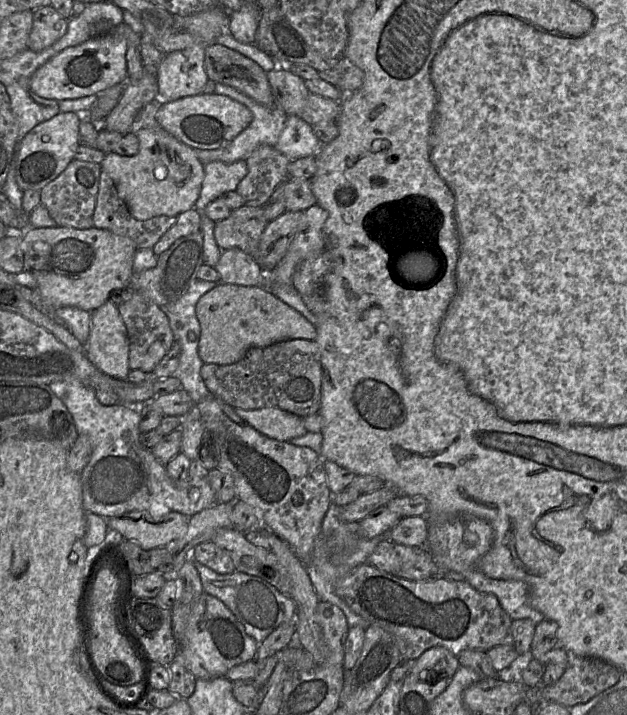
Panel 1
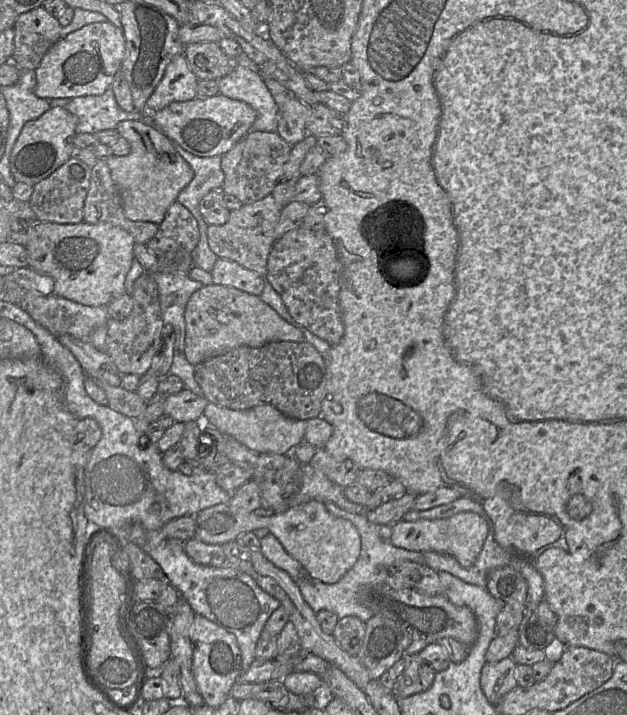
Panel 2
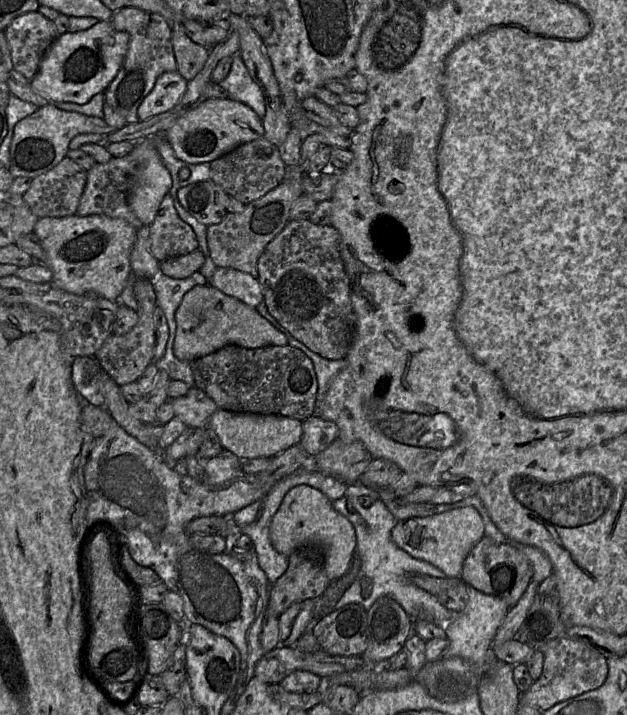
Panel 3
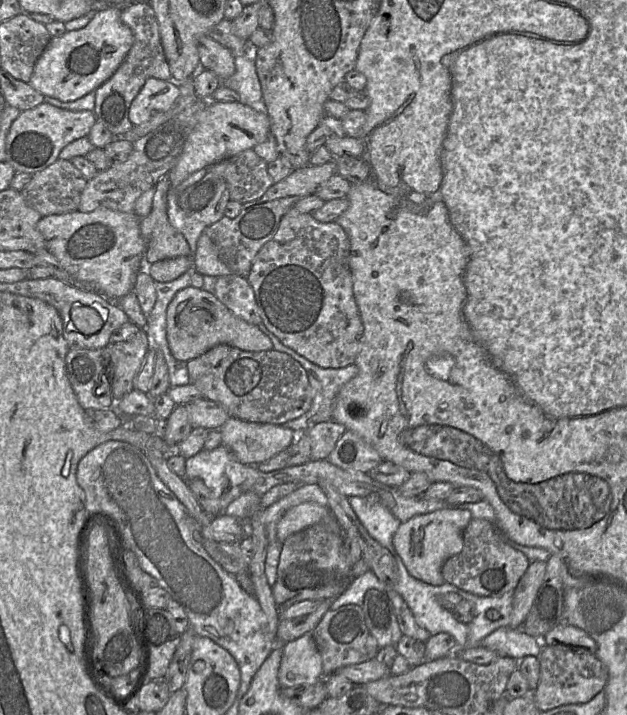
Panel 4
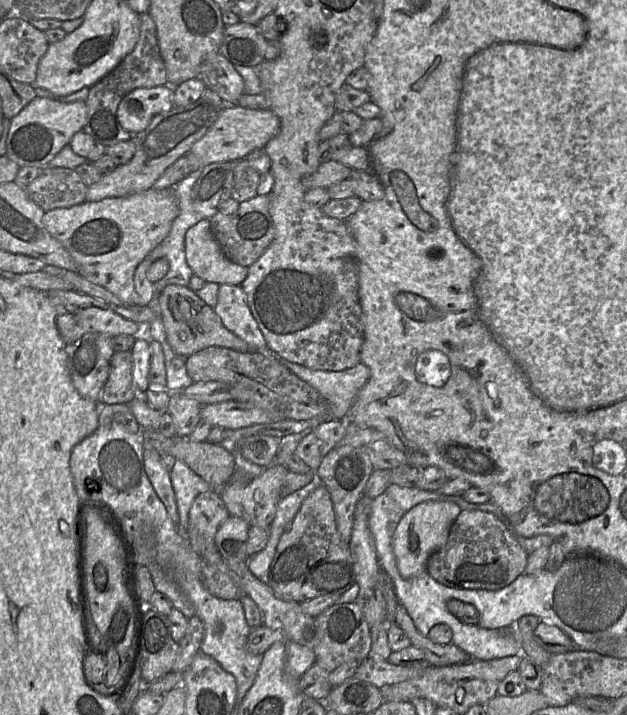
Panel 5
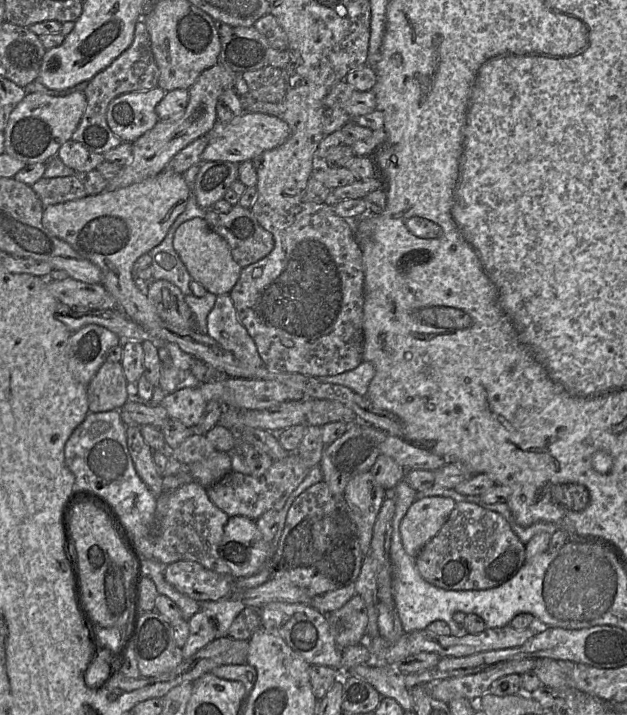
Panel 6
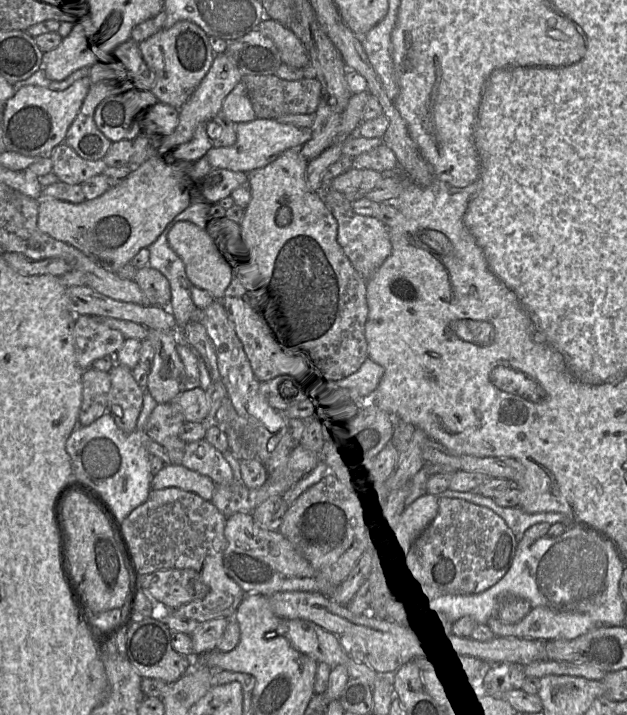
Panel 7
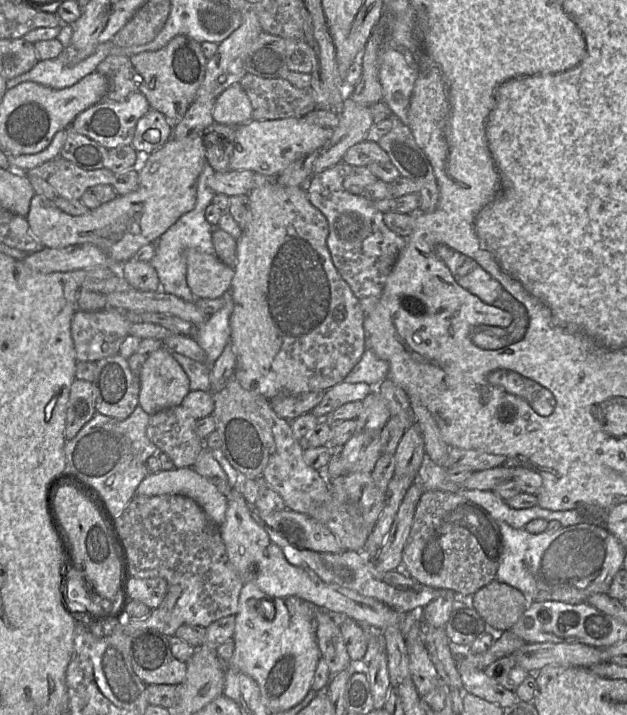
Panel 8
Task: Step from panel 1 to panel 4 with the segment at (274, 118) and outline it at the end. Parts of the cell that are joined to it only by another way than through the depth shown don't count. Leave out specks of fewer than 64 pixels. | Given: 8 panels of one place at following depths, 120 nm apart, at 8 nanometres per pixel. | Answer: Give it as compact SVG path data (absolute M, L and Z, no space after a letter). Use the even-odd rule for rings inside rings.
M244 56L234 57L235 72L221 84L238 93L239 102L265 111L255 62Z

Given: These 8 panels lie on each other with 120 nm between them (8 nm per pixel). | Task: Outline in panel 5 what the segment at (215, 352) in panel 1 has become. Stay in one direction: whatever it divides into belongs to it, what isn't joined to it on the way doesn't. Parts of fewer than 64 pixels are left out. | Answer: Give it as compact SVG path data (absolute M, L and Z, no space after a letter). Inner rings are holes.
M166 286L159 295L158 303L167 341L177 355L188 358L208 347L224 347L241 352L251 351L245 341L223 325L214 308L207 305L188 286Z

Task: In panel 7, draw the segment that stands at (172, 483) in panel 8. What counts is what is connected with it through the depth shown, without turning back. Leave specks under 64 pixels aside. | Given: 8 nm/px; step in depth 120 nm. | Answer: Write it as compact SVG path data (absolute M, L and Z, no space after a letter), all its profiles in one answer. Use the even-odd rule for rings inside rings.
M170 464L152 476L151 488L161 490L176 487L192 492L204 500L211 501L216 484L207 476L190 470L183 465Z

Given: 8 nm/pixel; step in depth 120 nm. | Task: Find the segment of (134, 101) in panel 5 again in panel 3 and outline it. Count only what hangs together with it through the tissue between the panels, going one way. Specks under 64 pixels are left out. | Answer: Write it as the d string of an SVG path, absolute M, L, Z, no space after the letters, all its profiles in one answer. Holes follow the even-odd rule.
M177 71L161 74L137 109L139 120L145 121L172 109L185 93L187 82Z

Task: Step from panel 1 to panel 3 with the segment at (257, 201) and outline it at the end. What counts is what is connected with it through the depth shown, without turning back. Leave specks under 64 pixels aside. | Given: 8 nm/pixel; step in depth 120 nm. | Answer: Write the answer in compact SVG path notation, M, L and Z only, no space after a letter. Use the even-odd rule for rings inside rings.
M263 136L238 146L209 164L211 180L219 185L229 197L245 205L264 196L279 185L285 177L286 170L278 146Z

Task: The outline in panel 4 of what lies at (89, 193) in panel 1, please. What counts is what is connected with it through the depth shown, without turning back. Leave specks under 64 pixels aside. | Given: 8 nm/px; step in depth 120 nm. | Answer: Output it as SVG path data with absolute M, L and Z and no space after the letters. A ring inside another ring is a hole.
M58 158L45 169L35 172L20 193L28 206L39 212L42 217L63 214L78 210L81 194L87 181L70 160Z

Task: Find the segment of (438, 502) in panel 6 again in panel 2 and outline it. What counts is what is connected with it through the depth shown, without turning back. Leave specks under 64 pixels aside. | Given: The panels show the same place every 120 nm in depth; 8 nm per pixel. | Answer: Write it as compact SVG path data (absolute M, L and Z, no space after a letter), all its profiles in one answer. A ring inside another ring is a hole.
M460 512L449 518L414 521L400 520L392 526L391 542L410 551L434 551L453 556L462 567L471 567L476 561L488 535L488 524L474 512Z

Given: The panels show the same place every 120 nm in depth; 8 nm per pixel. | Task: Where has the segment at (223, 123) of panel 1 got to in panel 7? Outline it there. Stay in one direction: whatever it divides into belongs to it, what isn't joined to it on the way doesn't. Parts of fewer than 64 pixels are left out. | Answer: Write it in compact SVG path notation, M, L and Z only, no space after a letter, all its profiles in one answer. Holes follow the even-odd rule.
M255 118L252 121L236 125L236 142L232 146L211 147L206 151L206 154L211 164L248 173L266 166L290 148L301 147L310 137L311 129L303 129L276 119Z

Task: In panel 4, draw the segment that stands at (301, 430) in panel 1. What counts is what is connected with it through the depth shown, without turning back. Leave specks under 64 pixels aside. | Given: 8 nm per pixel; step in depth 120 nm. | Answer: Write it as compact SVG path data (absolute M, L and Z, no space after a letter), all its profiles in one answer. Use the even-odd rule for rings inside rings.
M232 416L219 430L222 444L242 463L255 466L290 448L298 436L282 424L253 423Z

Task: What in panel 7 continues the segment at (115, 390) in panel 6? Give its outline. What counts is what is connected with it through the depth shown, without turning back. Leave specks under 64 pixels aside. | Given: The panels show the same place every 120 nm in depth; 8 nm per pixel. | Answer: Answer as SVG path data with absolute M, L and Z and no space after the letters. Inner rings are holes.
M89 368L83 372L82 383L82 404L78 420L80 426L88 426L107 413L110 374Z

